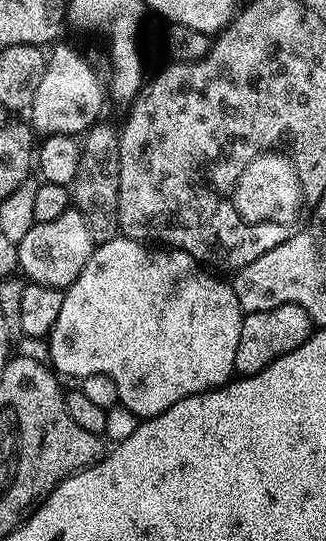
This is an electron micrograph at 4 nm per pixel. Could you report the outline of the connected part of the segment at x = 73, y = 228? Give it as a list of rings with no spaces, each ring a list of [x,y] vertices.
[[[73,208],[65,210],[61,216],[56,216],[56,220],[35,222],[28,236],[24,236],[24,240],[20,240],[16,245],[18,270],[30,282],[57,290],[65,290],[76,281],[96,249],[92,236],[88,236],[88,224],[84,224],[84,216]]]

